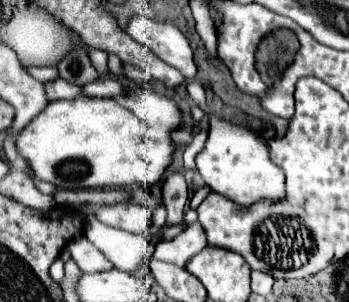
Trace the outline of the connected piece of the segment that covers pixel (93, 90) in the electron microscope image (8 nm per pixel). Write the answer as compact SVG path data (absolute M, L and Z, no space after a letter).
M100 78L100 80L92 82L92 84L82 86L82 92L84 92L86 96L108 98L108 96L118 96L118 94L122 94L124 88L122 88L122 84L120 84L118 80L114 80L114 78L104 78L104 80Z

